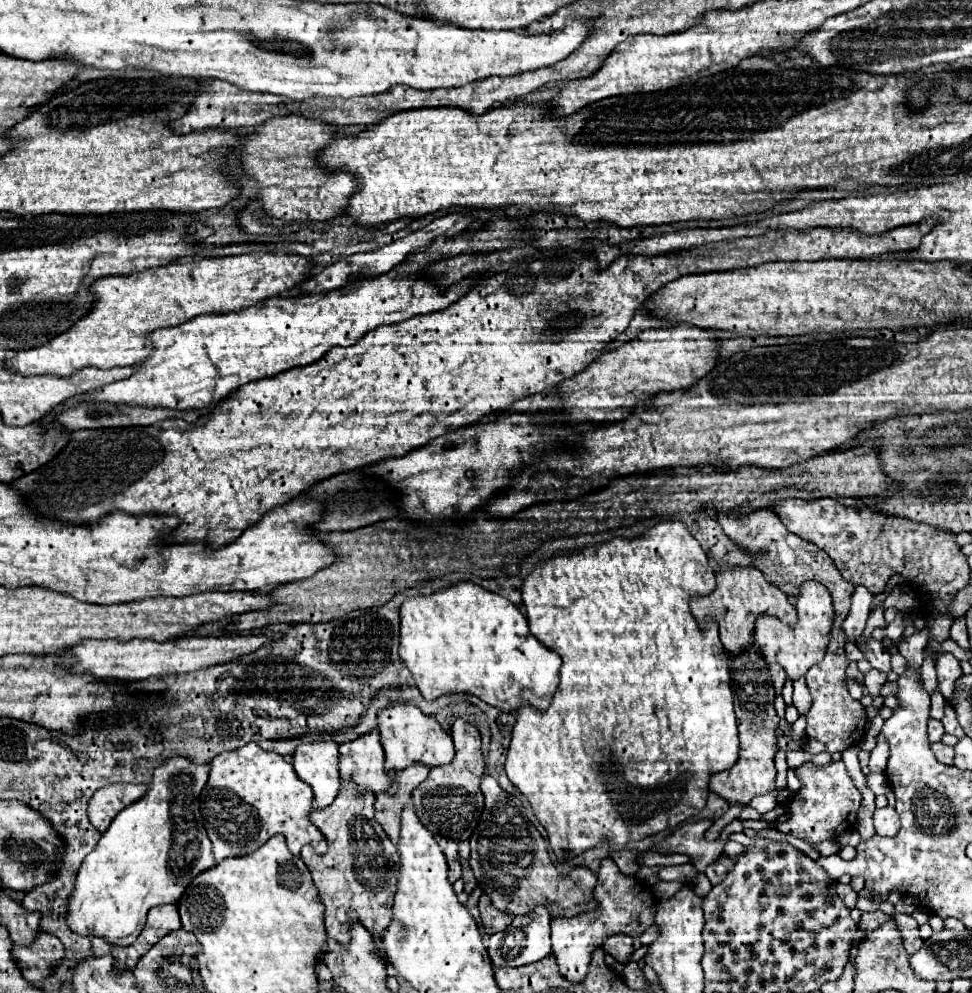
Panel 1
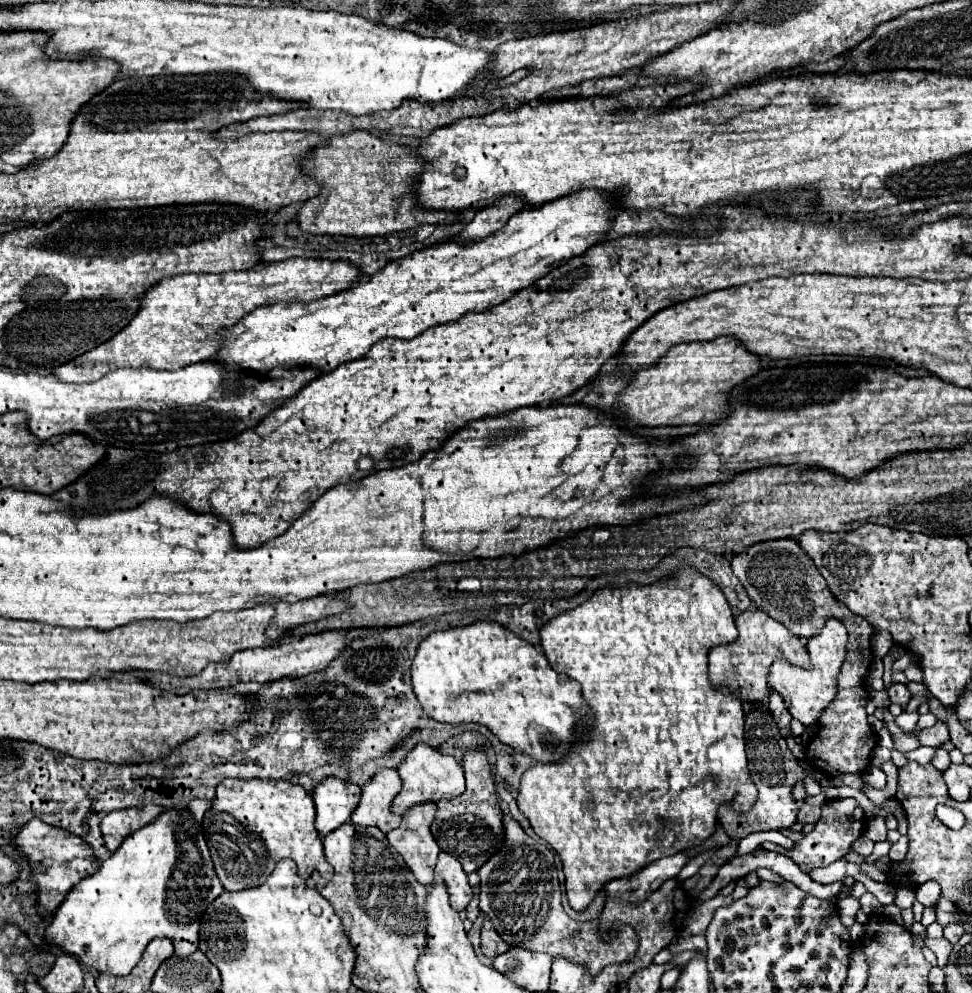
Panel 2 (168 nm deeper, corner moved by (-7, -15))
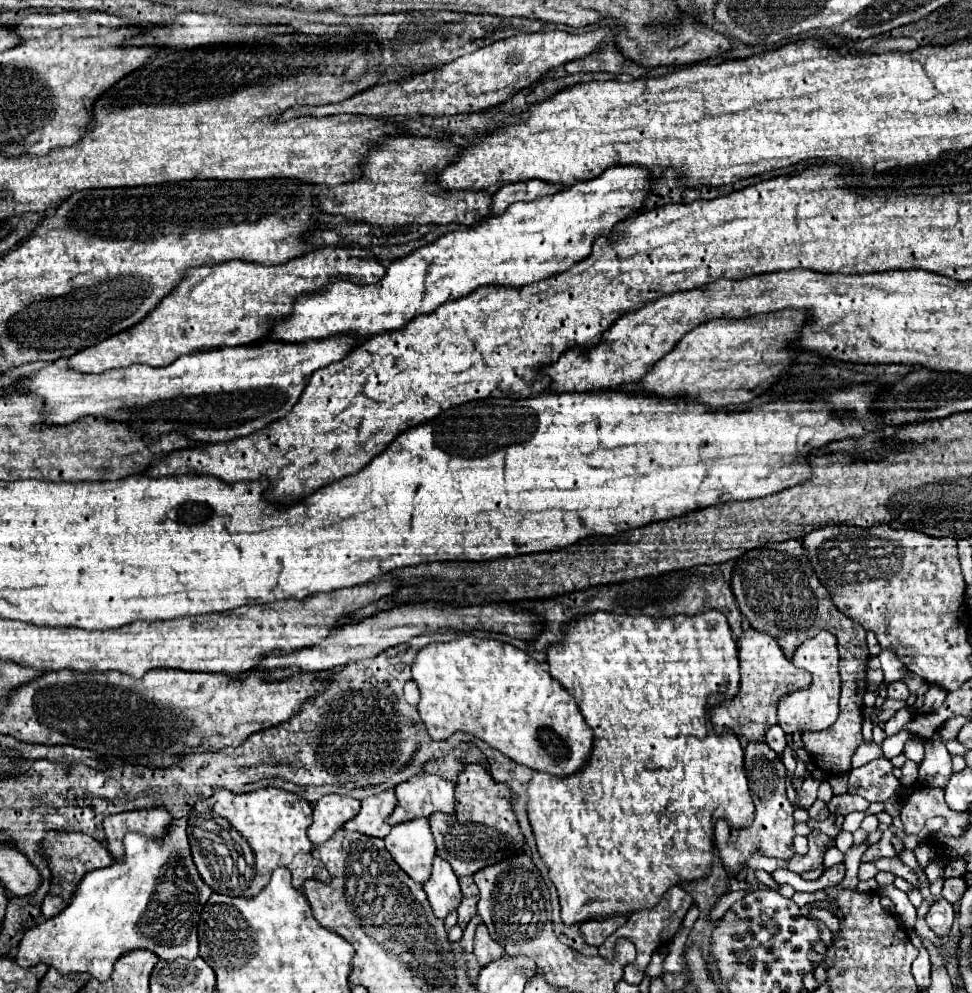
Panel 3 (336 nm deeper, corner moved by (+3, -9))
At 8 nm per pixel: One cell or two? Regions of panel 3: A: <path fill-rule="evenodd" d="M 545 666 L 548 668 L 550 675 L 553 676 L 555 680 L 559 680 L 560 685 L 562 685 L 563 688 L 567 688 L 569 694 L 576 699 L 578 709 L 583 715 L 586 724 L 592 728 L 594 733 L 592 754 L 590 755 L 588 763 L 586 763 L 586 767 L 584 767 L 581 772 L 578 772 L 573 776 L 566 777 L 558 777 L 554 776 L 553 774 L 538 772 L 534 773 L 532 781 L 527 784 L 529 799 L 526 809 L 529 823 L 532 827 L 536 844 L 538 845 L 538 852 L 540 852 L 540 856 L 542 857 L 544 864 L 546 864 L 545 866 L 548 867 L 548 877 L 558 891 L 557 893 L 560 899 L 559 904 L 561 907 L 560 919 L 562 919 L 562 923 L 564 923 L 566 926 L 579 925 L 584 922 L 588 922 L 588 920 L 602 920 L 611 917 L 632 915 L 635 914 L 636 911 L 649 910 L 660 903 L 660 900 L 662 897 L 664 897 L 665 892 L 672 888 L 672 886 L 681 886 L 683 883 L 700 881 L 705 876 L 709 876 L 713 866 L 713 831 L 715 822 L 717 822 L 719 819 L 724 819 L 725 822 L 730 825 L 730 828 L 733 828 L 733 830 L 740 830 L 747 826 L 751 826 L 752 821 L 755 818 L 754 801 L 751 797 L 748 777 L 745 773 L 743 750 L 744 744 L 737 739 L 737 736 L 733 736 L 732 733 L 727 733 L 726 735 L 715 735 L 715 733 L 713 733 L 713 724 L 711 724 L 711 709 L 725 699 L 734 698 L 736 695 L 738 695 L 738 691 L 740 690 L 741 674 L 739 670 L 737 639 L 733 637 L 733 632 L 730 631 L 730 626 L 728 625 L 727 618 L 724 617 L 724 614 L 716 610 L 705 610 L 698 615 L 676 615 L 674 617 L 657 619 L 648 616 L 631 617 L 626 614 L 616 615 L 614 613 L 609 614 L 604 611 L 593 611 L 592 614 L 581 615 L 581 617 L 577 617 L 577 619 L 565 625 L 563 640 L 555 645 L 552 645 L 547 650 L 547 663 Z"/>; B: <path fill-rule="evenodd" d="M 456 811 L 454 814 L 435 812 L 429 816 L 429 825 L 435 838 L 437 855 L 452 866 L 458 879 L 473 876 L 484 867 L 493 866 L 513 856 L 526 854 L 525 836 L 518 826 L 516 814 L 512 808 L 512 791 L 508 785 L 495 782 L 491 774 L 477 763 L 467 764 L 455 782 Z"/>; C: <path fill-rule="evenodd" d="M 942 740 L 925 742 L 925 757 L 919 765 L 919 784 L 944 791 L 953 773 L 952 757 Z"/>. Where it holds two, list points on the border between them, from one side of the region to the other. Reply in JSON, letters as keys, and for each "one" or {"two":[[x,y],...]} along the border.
{"A":"one","B":"one","C":"one"}

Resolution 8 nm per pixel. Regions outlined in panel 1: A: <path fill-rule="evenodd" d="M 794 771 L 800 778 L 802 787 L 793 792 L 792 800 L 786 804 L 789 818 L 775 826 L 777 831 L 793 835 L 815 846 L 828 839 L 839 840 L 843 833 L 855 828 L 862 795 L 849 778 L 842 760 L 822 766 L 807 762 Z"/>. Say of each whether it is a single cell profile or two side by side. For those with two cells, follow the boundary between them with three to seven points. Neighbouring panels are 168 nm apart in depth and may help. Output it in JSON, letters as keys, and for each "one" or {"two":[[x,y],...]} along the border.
{"A":"one"}

